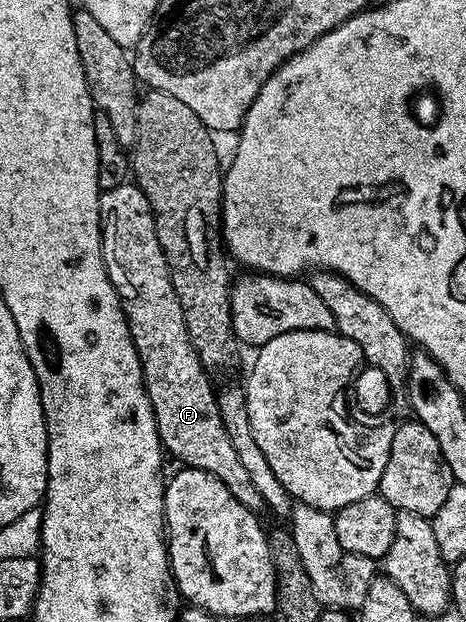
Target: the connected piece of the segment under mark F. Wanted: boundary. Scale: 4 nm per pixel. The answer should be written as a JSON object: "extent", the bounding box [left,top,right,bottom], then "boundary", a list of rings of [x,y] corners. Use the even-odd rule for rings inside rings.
{"extent":[99,183,267,514],"boundary":[[[128,183],[100,192],[99,227],[103,235],[103,262],[119,296],[139,356],[143,386],[147,388],[153,407],[159,444],[180,461],[180,466],[204,469],[229,487],[229,495],[233,495],[237,503],[253,514],[262,514],[267,504],[257,492],[249,470],[237,456],[229,440],[229,431],[225,431],[216,386],[211,386],[208,370],[204,369],[189,339],[185,315],[177,291],[173,291],[173,279],[161,243],[157,243],[153,211],[138,185]]]}

